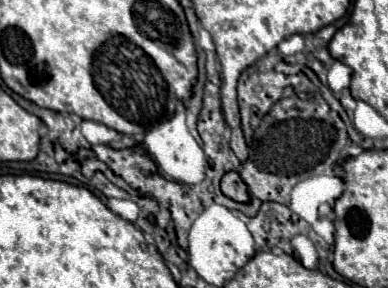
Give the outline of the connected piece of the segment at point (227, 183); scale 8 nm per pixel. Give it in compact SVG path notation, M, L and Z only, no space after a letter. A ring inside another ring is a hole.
M228 171L222 177L222 193L238 203L250 203L250 193L246 183L240 179L240 175L236 171Z

